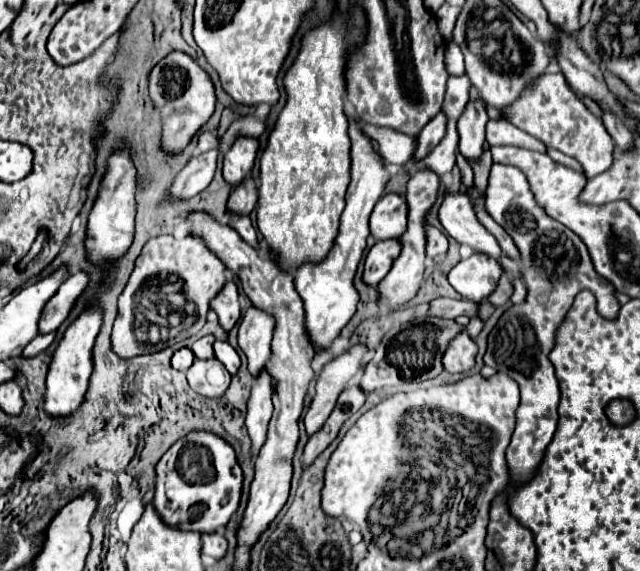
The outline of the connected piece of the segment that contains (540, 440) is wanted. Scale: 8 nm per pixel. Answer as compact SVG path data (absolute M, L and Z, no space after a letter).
M492 165L486 189L486 211L516 241L522 253L522 277L528 285L526 301L522 305L512 305L492 329L488 337L488 351L484 355L486 365L508 373L520 385L522 405L516 411L518 423L512 443L506 449L506 461L516 481L528 481L540 465L558 425L560 387L554 366L548 361L548 351L562 313L572 307L574 297L584 289L594 291L598 311L602 311L604 319L616 319L620 303L614 297L612 283L594 271L584 241L572 229L542 211L532 197L528 179L518 167Z

